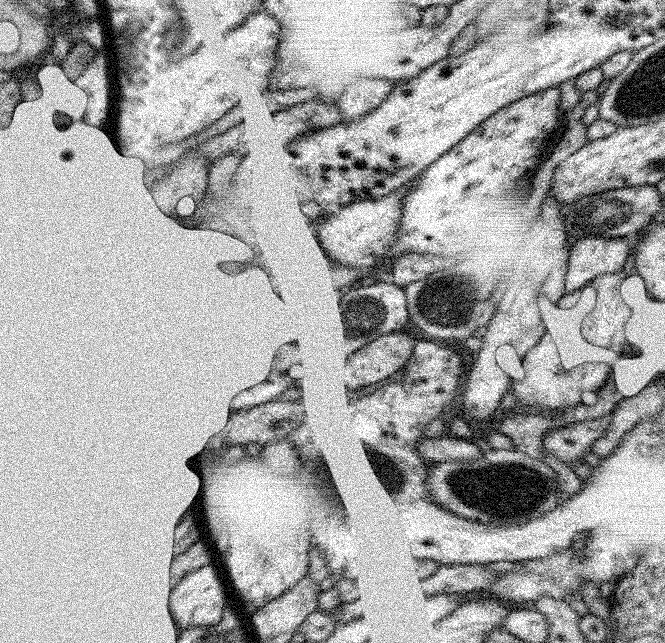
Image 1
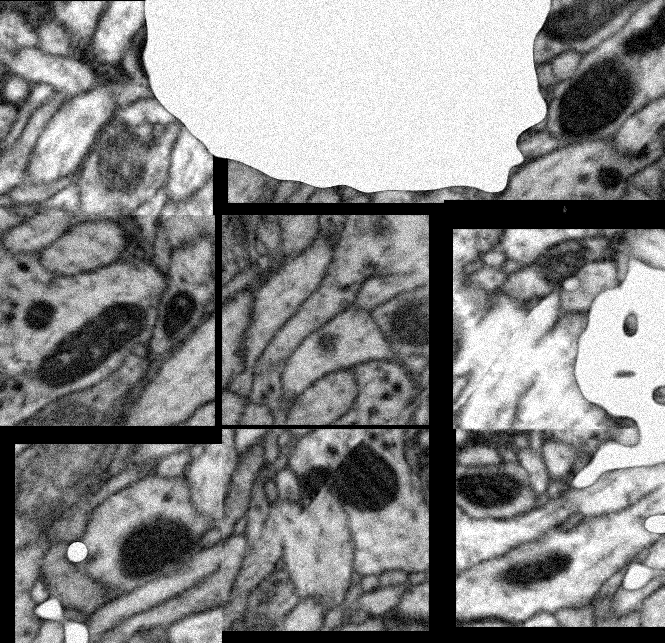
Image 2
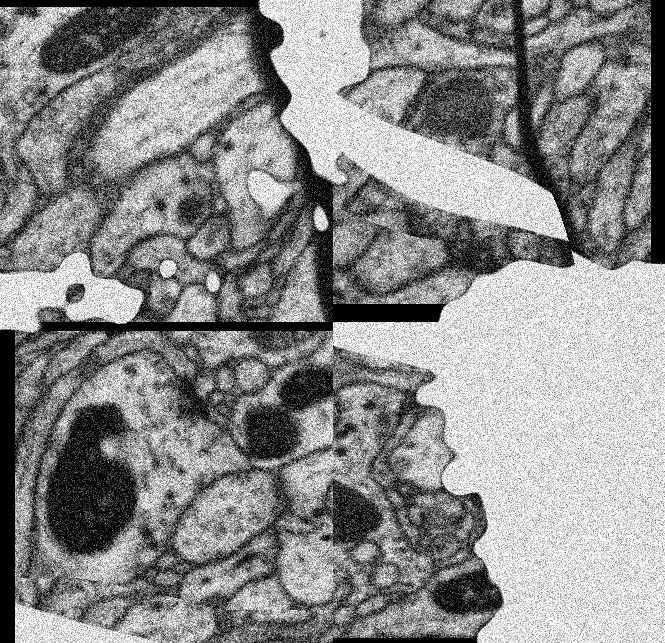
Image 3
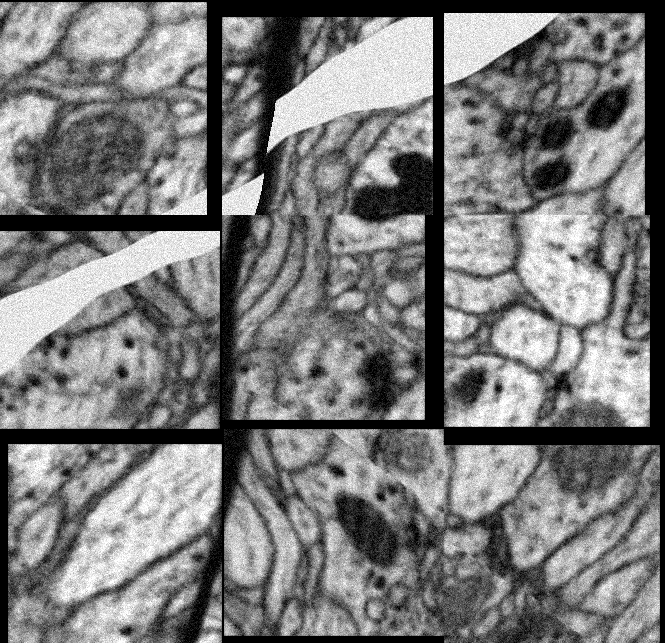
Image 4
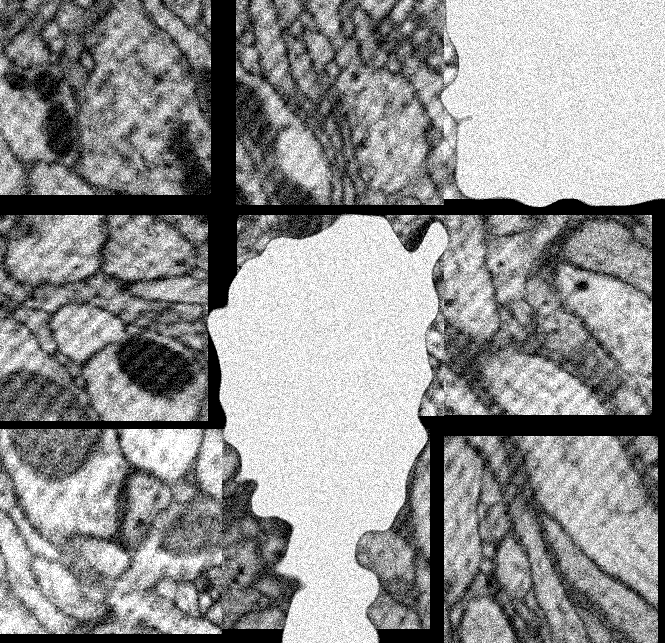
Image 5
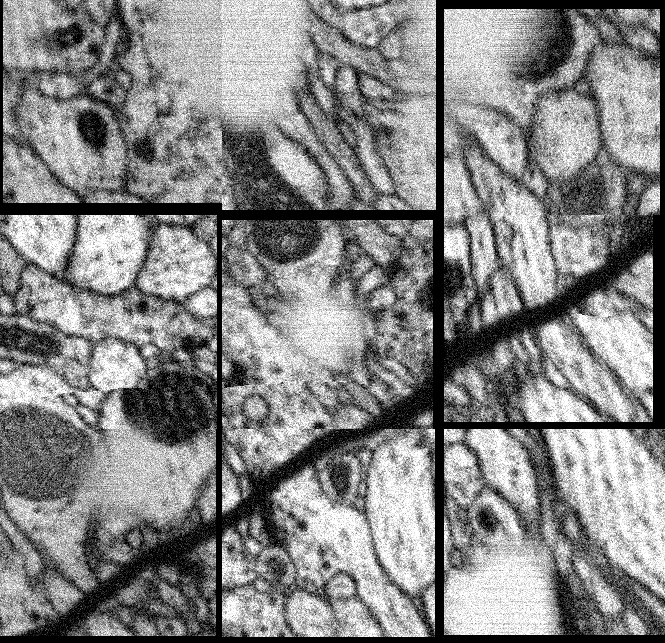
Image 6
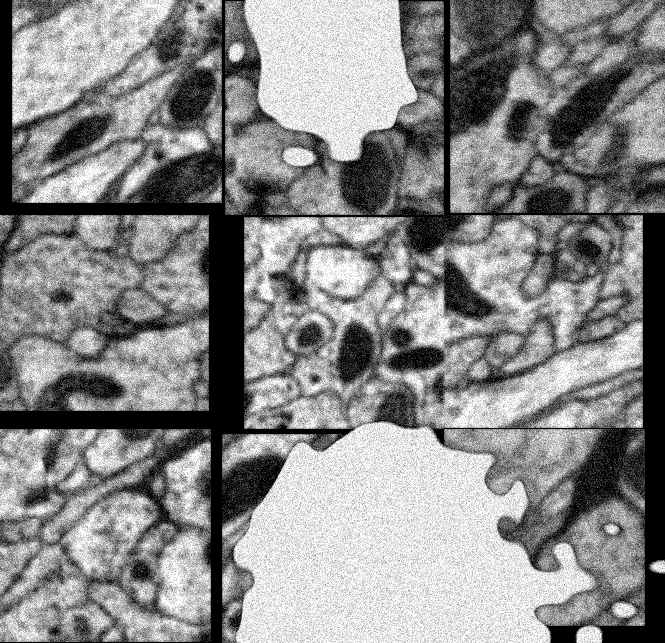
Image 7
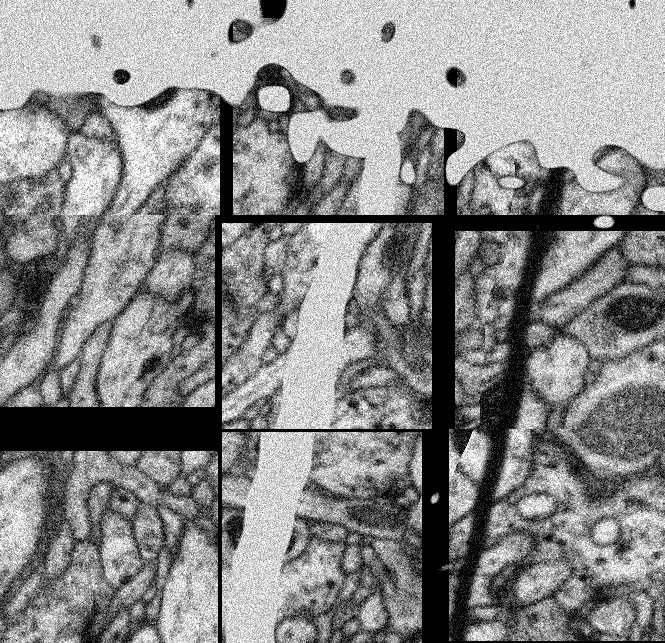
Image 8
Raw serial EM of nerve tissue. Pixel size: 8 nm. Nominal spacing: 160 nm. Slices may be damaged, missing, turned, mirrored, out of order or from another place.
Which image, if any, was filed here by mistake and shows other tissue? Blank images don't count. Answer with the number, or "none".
7

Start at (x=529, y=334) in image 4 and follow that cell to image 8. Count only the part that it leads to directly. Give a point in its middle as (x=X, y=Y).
(x=559, y=367)

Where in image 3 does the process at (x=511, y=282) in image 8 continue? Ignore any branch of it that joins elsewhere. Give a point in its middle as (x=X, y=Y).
(x=239, y=507)

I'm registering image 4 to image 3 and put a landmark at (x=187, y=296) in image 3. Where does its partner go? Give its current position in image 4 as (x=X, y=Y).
(x=208, y=641)

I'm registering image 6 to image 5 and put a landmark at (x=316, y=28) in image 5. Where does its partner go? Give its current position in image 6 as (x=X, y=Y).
(x=308, y=45)

